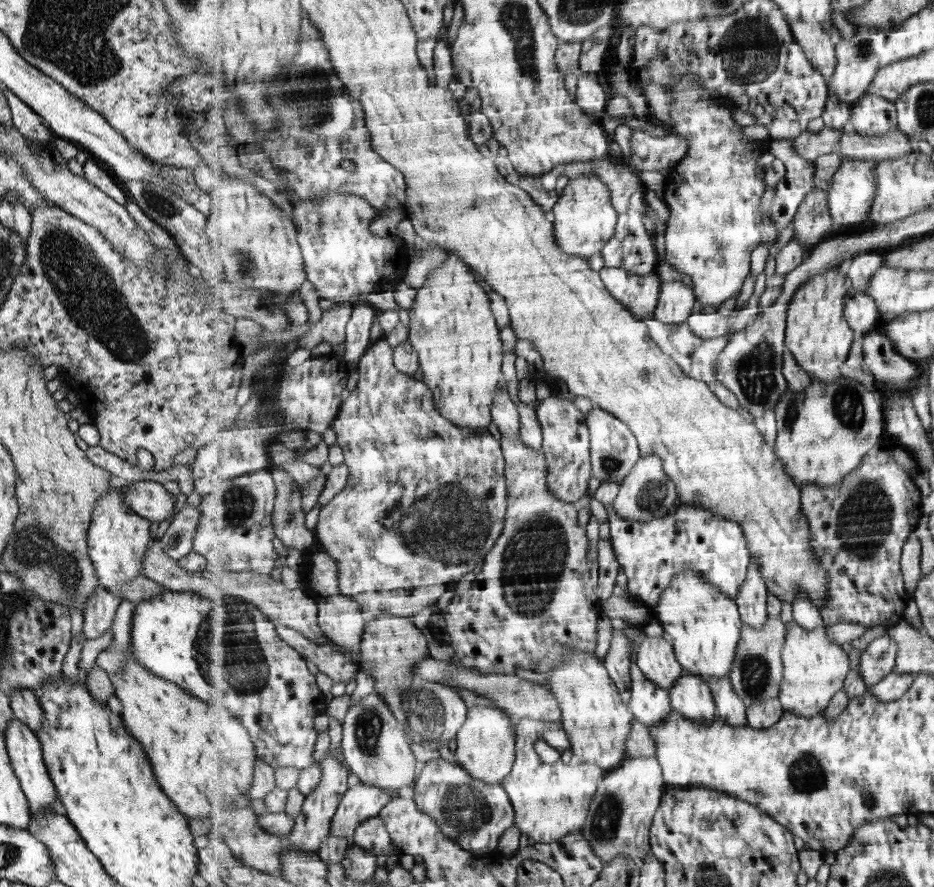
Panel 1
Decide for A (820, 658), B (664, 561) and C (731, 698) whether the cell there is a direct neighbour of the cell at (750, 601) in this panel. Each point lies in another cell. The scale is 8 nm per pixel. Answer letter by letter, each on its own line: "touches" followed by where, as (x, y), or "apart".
A: apart
B: touches (745, 578)
C: apart

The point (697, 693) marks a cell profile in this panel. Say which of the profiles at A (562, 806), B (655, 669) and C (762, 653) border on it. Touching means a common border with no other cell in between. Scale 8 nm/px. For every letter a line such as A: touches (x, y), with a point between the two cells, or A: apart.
A: apart
B: touches (677, 678)
C: apart

